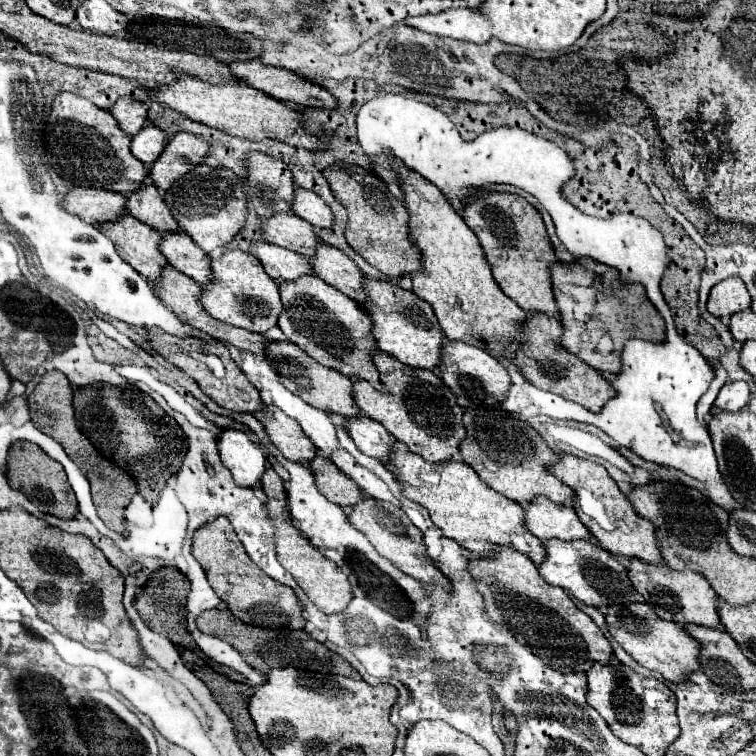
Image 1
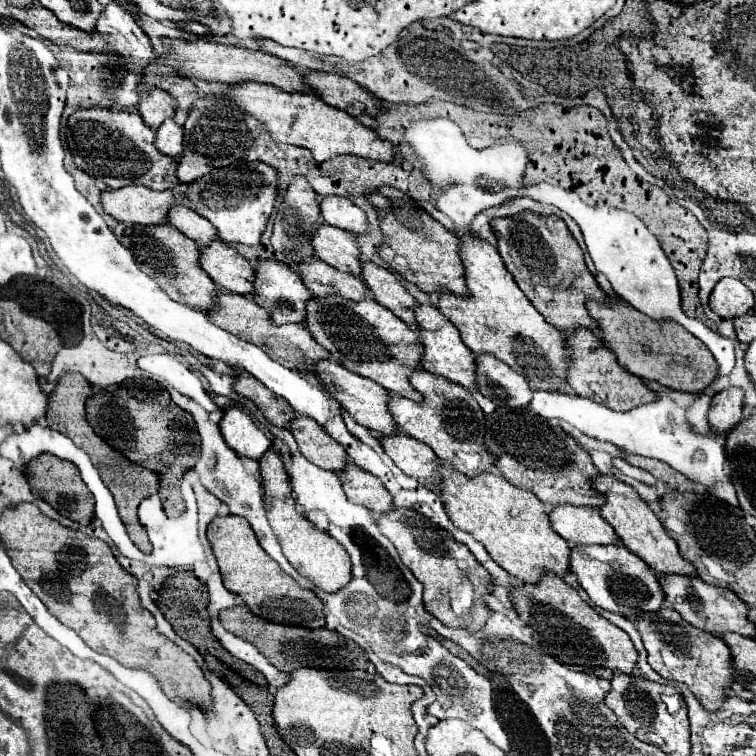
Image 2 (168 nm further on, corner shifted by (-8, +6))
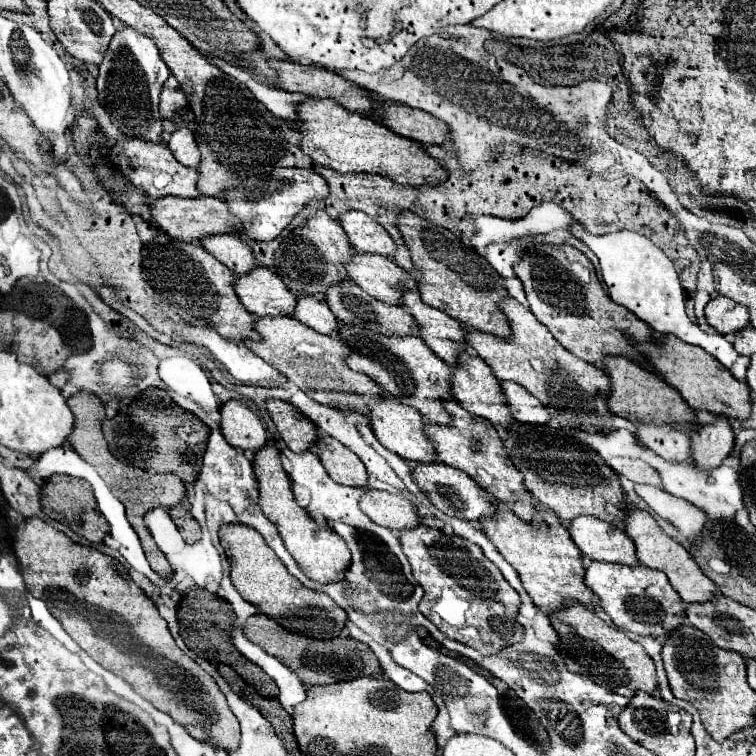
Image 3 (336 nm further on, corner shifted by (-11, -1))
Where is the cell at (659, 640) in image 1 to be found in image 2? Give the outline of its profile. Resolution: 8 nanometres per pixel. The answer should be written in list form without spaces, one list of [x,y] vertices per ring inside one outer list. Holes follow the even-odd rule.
[[[671,608],[637,614],[635,628],[641,634],[643,646],[647,650],[649,666],[657,674],[687,684],[707,710],[717,710],[723,704],[725,688],[729,688],[733,680],[731,680],[731,654],[721,638],[691,626],[681,618],[681,614],[673,612]]]

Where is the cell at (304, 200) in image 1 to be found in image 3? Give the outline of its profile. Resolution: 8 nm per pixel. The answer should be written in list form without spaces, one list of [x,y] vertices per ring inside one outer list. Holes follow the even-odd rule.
[[[346,211],[340,217],[340,223],[348,233],[352,247],[358,253],[374,253],[374,255],[386,255],[386,257],[394,255],[396,243],[376,219],[360,211]]]

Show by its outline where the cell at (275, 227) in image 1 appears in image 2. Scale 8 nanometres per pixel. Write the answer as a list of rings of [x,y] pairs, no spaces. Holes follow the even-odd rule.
[[[317,224],[311,234],[311,246],[315,250],[315,256],[329,266],[357,276],[361,260],[353,234],[329,224]]]

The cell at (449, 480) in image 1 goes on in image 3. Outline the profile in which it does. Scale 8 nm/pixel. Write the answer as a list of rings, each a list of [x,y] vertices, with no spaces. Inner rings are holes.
[[[498,507],[492,519],[484,519],[482,529],[498,547],[500,555],[518,571],[524,589],[544,615],[554,615],[568,603],[580,603],[586,607],[594,605],[596,595],[584,583],[586,569],[582,565],[582,553],[580,549],[576,549],[576,543],[572,541],[568,529],[560,523],[560,519],[540,509],[536,523],[528,525],[512,515],[512,511],[508,511],[506,507]]]

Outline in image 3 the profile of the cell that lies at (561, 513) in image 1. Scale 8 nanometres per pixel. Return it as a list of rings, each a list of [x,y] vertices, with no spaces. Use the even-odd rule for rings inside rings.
[[[576,517],[570,527],[570,535],[576,543],[576,547],[590,559],[594,561],[604,561],[604,563],[620,563],[620,565],[638,565],[636,557],[636,547],[634,541],[616,525],[608,525],[596,517]]]

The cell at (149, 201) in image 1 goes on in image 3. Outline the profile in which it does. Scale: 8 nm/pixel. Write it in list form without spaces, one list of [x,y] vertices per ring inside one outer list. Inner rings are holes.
[[[214,235],[200,241],[202,247],[222,261],[234,275],[248,275],[258,267],[252,247],[240,235]]]

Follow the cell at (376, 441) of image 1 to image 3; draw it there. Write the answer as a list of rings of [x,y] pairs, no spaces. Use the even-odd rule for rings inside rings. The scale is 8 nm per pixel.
[[[420,463],[416,465],[416,469],[412,471],[414,481],[418,483],[418,487],[422,489],[422,493],[446,515],[450,517],[458,517],[464,521],[480,521],[482,517],[490,517],[496,511],[496,497],[486,493],[474,479],[470,479],[464,471],[460,469],[452,469],[448,465],[442,463]]]

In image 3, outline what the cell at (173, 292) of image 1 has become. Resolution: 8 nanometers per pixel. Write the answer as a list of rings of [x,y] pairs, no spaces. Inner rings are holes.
[[[292,317],[258,319],[256,331],[262,335],[262,341],[244,341],[246,347],[260,355],[264,361],[268,361],[272,367],[276,367],[278,371],[282,371],[298,387],[316,387],[316,393],[302,389],[314,401],[330,405],[334,409],[346,409],[356,411],[360,415],[368,415],[370,413],[368,403],[376,397],[384,397],[384,391],[378,387],[378,383],[372,381],[372,377],[356,373],[348,367],[346,357],[352,353],[352,349],[344,341],[316,333],[312,327]]]

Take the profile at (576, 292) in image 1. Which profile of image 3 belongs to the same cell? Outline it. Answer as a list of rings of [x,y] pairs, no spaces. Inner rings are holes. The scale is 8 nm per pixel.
[[[664,335],[658,345],[654,343],[636,343],[638,351],[646,355],[654,369],[686,399],[686,403],[696,411],[710,411],[718,417],[728,419],[748,419],[752,409],[750,387],[746,381],[738,381],[724,365],[720,365],[710,353],[702,347],[684,343],[674,335]]]

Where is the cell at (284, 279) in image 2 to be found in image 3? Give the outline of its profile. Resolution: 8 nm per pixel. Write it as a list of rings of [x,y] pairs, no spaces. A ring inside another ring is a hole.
[[[314,295],[298,297],[298,305],[296,305],[296,311],[292,313],[292,317],[306,323],[308,327],[312,327],[314,331],[318,331],[322,335],[338,337],[340,323],[332,315],[332,311],[328,309],[324,299],[316,299]]]

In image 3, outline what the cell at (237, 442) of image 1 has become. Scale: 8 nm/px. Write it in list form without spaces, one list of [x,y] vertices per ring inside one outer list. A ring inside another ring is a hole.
[[[230,399],[220,407],[220,415],[222,435],[228,443],[232,443],[232,447],[242,451],[258,451],[260,445],[266,443],[266,431],[258,415],[246,403]]]

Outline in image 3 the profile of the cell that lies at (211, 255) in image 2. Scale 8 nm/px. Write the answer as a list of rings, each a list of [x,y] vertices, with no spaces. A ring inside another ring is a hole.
[[[256,267],[246,277],[236,277],[234,289],[242,305],[258,317],[290,317],[296,307],[296,295],[288,291],[280,277],[264,267]]]

